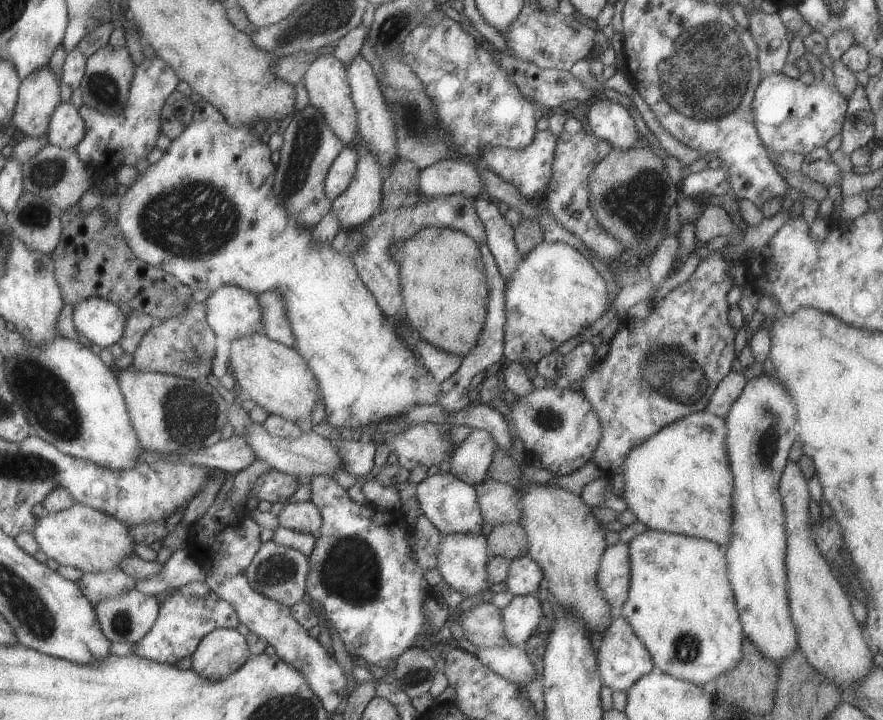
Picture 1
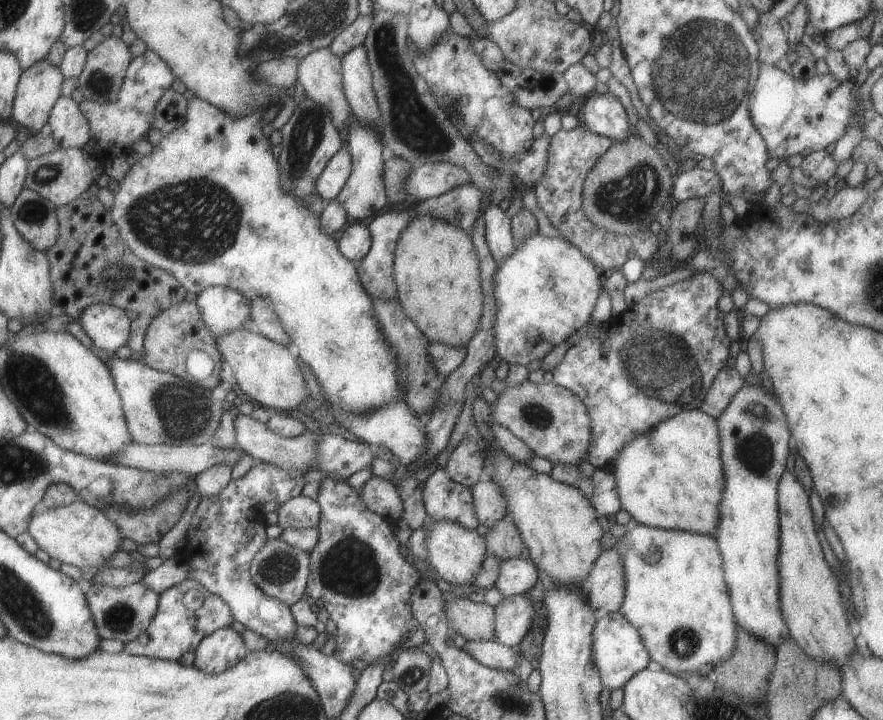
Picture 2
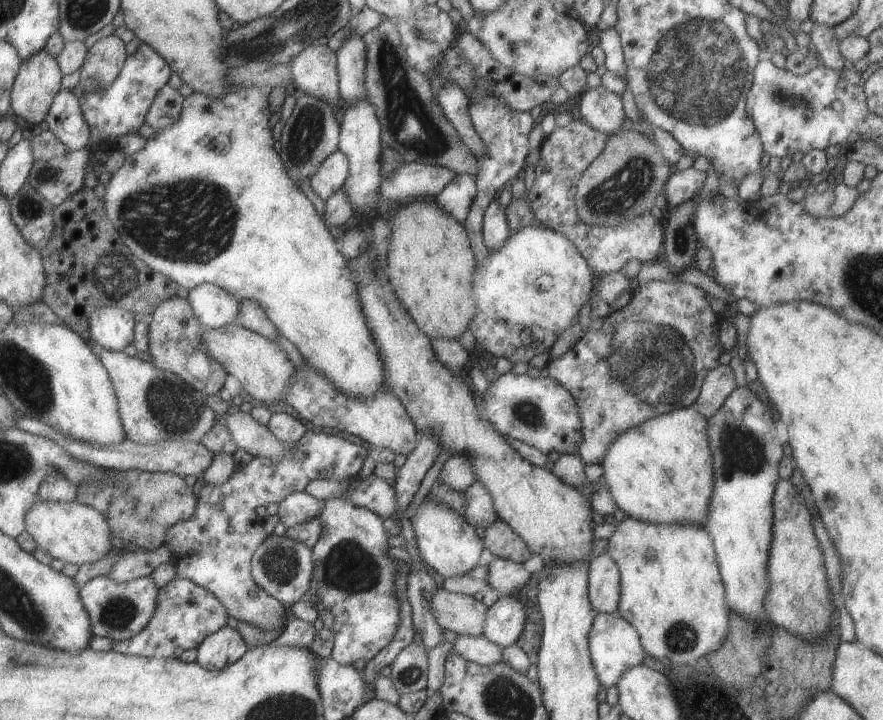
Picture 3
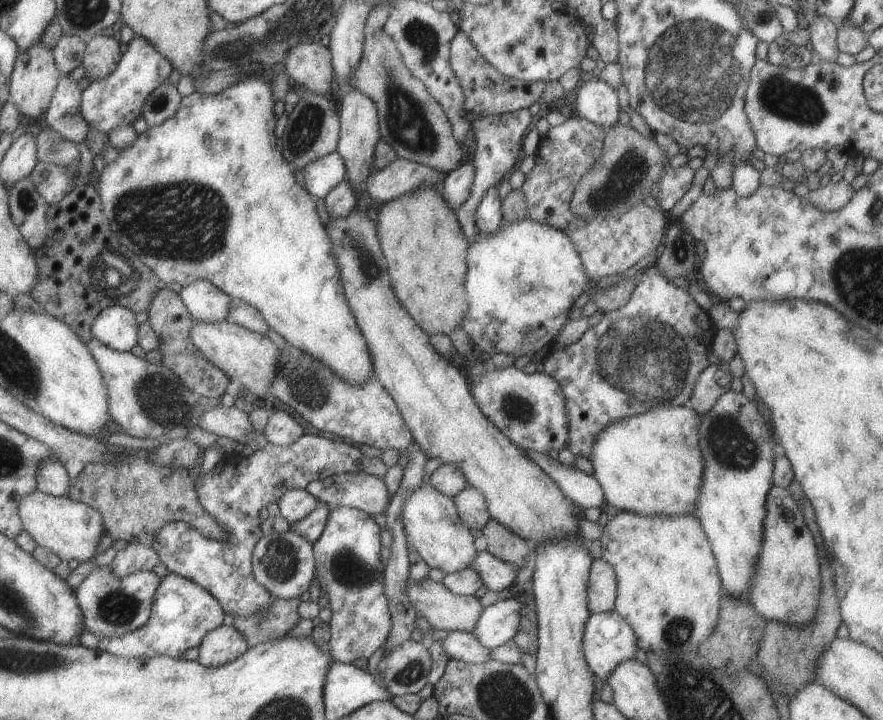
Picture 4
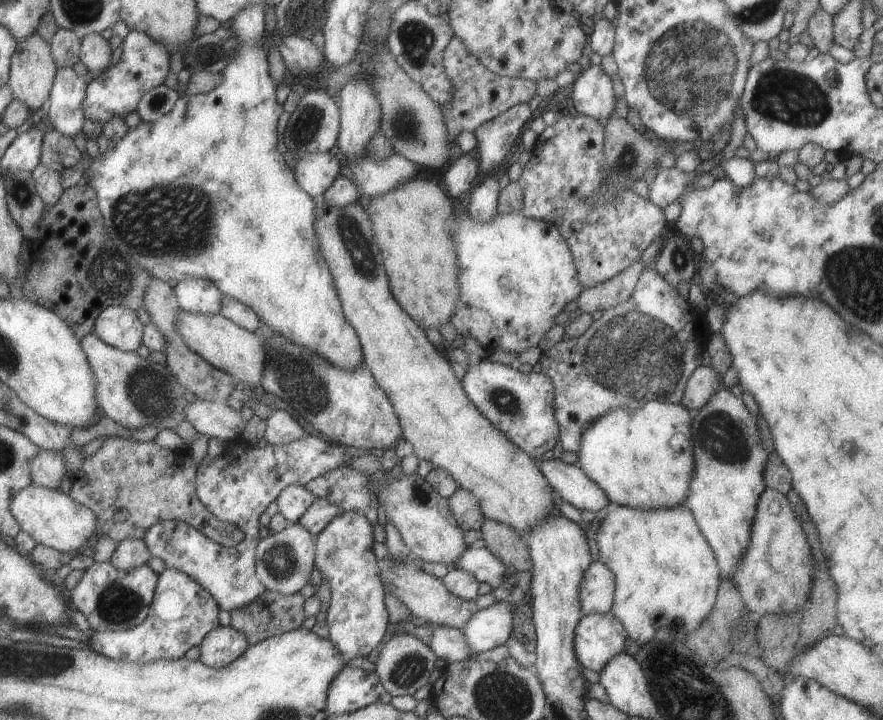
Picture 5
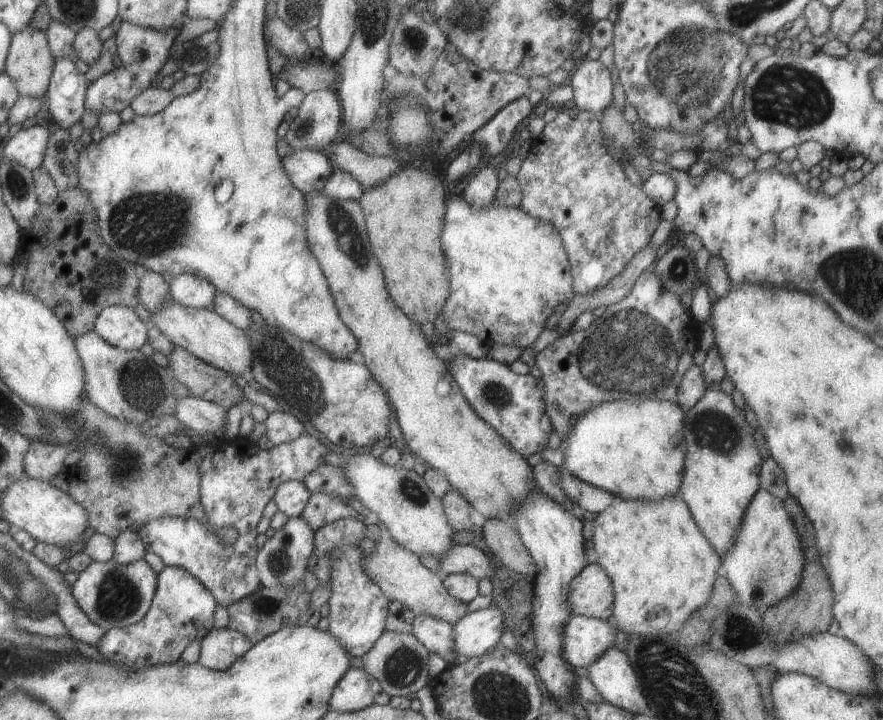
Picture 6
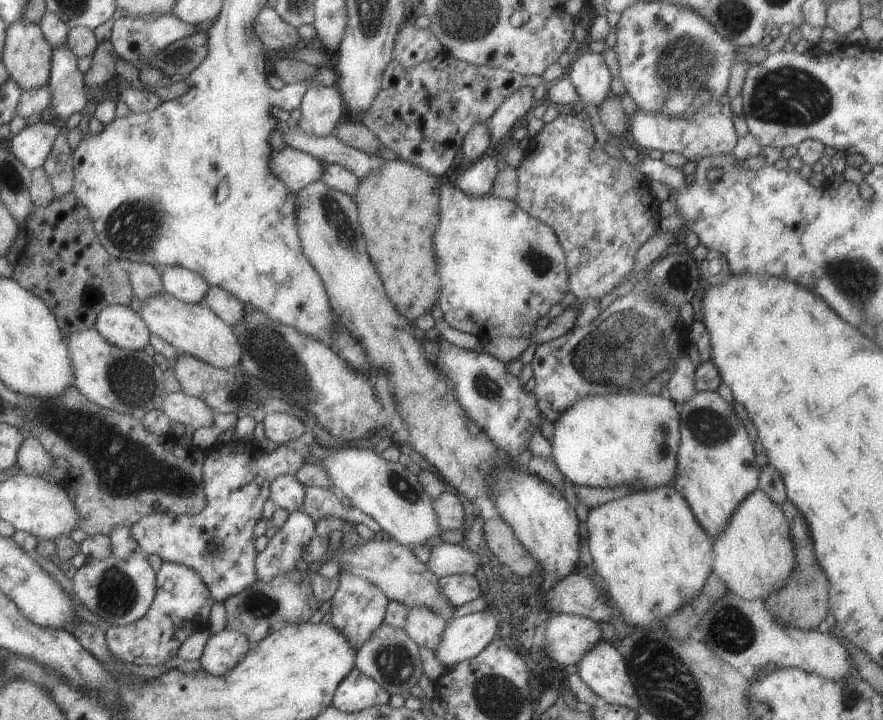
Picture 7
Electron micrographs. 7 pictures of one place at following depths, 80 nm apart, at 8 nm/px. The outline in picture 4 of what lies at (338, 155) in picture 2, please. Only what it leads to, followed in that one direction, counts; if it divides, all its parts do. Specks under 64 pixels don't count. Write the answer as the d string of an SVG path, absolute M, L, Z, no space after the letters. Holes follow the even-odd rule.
M335 150L306 164L302 174L305 190L319 200L345 180L346 168L344 160Z

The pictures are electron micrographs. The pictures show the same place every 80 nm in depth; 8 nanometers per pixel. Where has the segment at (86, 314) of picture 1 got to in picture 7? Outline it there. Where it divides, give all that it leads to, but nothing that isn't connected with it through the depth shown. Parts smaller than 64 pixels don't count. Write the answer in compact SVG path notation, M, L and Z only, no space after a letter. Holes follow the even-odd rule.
M108 305L102 309L94 328L106 342L124 350L142 350L150 336L139 314L128 305Z

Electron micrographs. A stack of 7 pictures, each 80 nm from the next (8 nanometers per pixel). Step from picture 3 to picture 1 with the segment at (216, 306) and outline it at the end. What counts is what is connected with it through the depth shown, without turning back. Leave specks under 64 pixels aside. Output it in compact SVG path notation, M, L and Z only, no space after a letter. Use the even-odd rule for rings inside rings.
M231 285L219 286L209 292L203 305L207 325L216 336L231 341L239 336L263 333L257 296L247 290Z

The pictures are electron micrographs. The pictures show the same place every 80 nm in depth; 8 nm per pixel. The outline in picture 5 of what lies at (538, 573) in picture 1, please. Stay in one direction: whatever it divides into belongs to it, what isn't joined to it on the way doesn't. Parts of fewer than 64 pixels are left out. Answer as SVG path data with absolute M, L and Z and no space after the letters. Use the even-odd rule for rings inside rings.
M466 547L452 568L469 572L478 583L488 583L493 591L504 582L506 567L485 547L477 549Z

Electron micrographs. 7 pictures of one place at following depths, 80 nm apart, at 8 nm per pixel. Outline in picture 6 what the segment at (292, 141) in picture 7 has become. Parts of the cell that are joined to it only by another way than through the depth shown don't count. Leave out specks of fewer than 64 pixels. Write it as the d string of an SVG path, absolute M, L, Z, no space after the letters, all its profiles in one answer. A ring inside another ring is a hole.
M333 140L321 148L325 158L329 158L332 167L345 170L362 190L373 188L389 174L395 174L402 164L392 157L377 157L364 154L361 150L342 140Z

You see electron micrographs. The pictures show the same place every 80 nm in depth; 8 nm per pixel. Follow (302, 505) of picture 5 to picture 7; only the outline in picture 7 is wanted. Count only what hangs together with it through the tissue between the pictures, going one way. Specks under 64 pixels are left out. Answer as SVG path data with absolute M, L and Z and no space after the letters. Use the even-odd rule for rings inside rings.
M290 475L277 476L269 486L269 498L275 507L283 508L287 512L302 509L304 487Z

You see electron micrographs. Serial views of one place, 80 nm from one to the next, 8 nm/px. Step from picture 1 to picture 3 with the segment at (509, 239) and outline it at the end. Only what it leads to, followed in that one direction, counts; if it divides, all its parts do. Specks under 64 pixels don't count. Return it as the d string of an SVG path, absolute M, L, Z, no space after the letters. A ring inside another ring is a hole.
M497 196L491 198L489 206L483 212L483 220L481 220L481 234L488 250L499 250L501 244L505 244L505 238L509 238L509 234L512 234L504 209L497 199Z

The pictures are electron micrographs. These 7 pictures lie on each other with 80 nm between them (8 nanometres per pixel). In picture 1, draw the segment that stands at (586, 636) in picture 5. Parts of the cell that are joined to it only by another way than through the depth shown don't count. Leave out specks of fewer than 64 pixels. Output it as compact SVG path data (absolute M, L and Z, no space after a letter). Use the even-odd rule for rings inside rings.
M617 615L612 616L609 626L604 630L599 641L593 643L596 652L596 663L601 677L602 686L611 691L629 690L629 687L653 668L649 652L636 634L630 629L627 621Z

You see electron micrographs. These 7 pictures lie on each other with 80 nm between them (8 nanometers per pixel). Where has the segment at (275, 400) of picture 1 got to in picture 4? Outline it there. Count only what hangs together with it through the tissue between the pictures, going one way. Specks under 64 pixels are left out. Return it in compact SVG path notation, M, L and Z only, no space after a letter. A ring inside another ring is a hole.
M192 320L190 341L203 356L220 368L231 380L237 380L255 396L265 396L280 366L280 350L265 335L251 332L245 327L229 321L206 323Z

